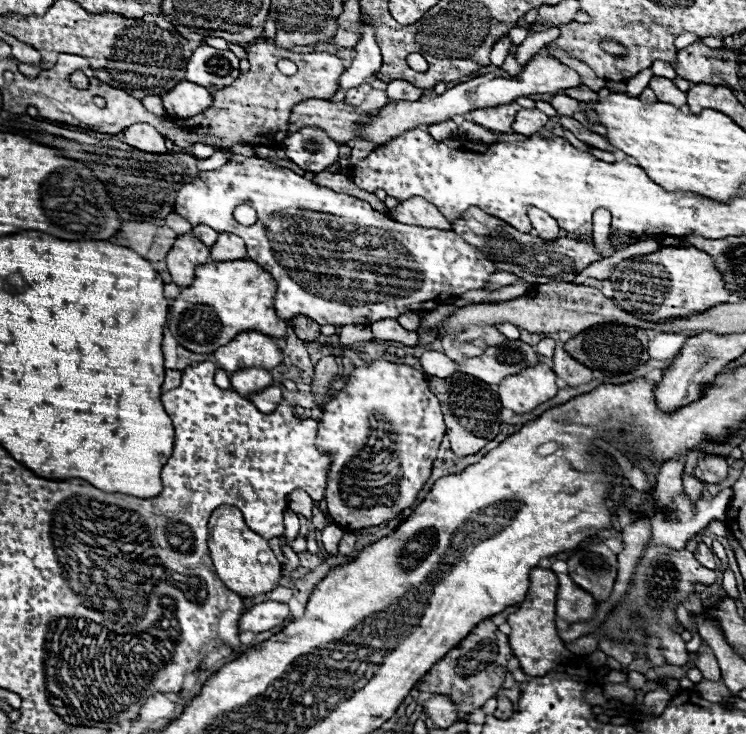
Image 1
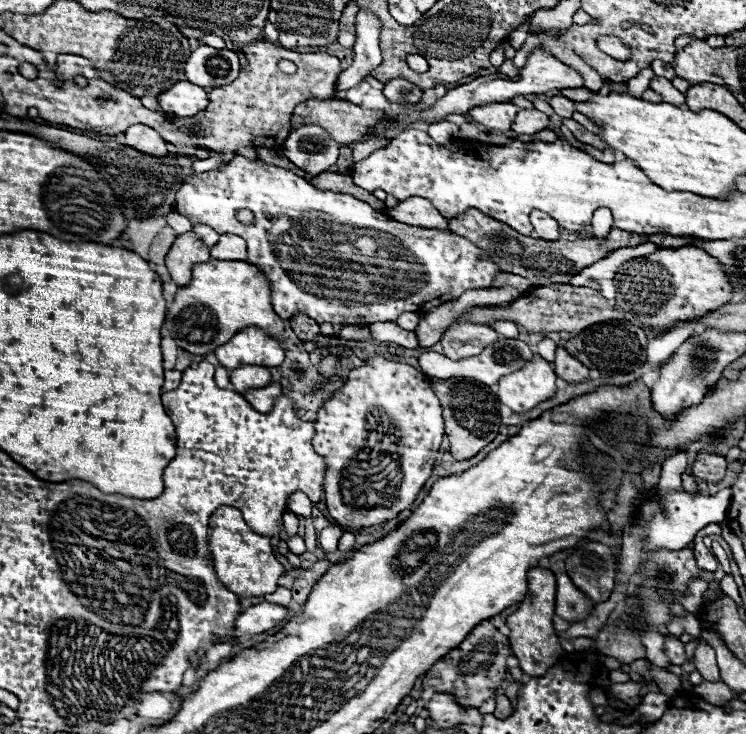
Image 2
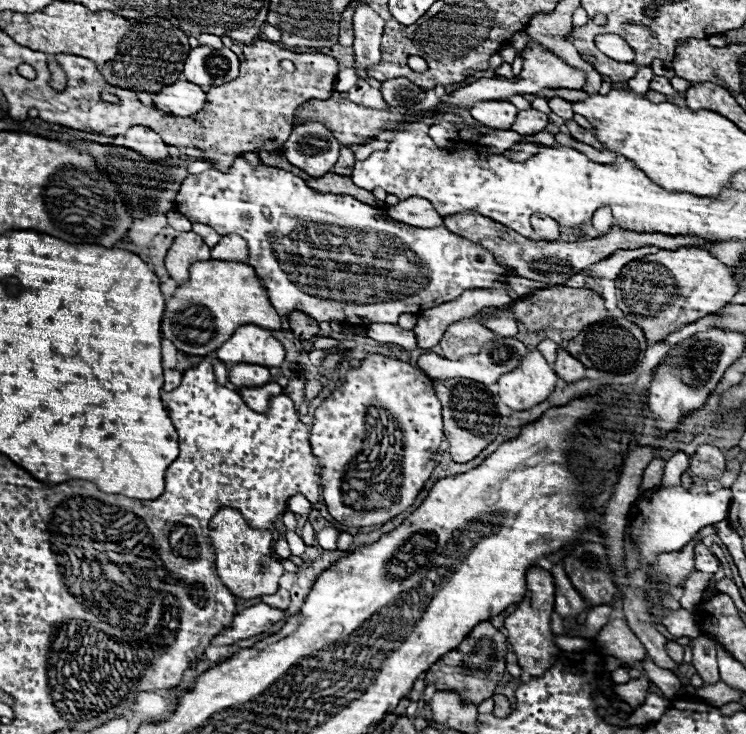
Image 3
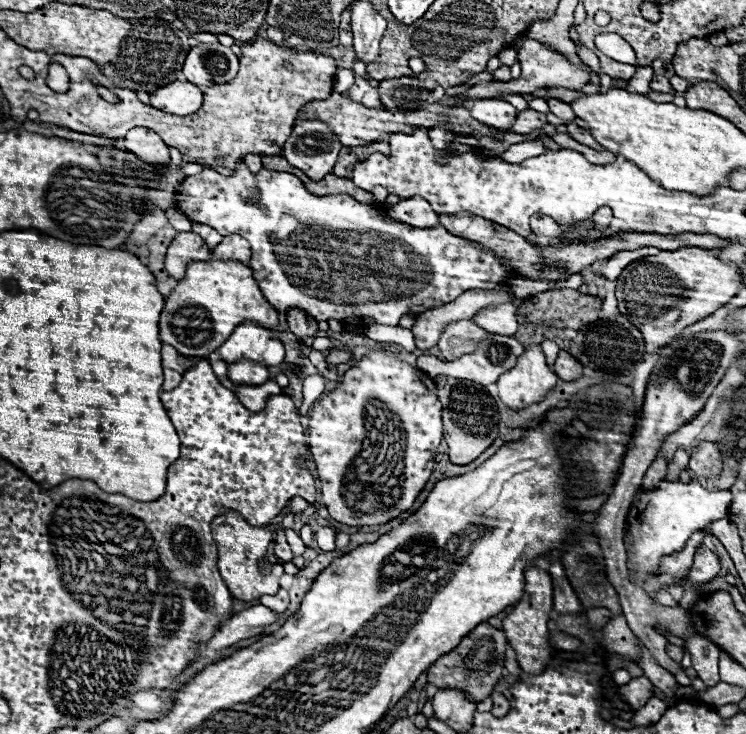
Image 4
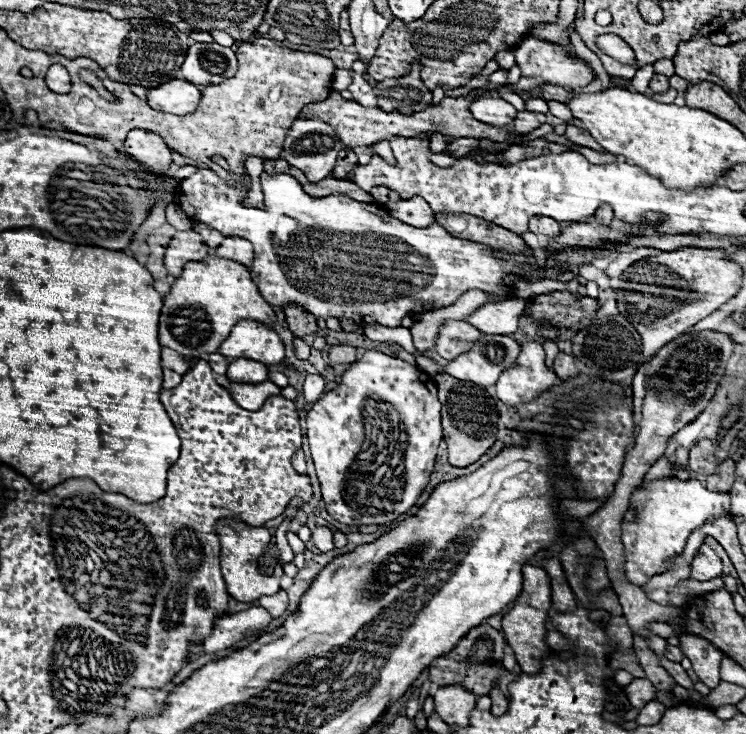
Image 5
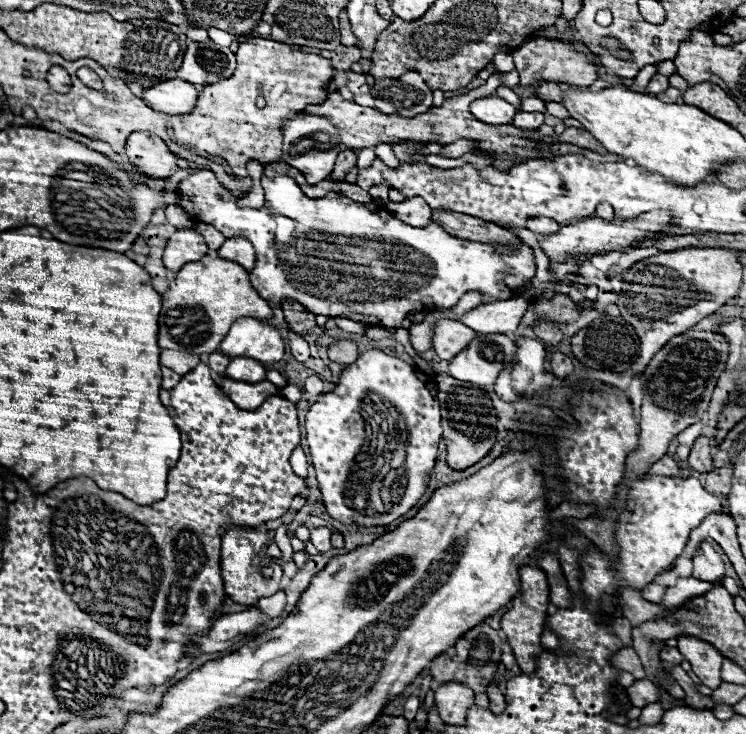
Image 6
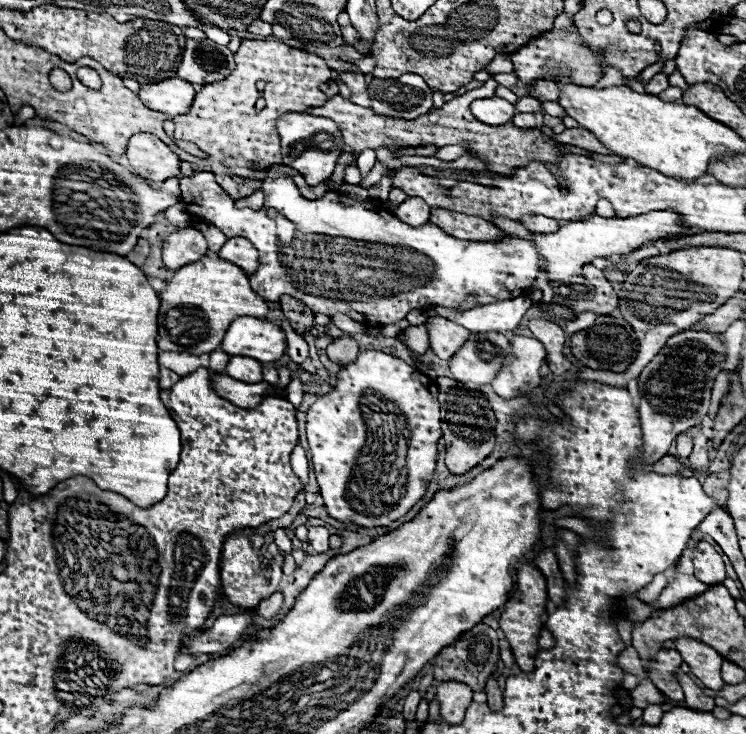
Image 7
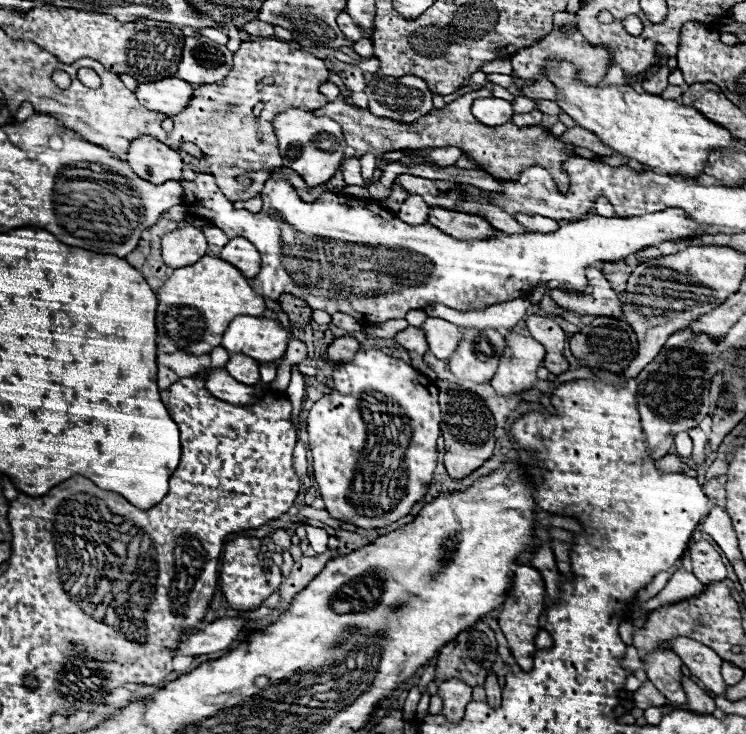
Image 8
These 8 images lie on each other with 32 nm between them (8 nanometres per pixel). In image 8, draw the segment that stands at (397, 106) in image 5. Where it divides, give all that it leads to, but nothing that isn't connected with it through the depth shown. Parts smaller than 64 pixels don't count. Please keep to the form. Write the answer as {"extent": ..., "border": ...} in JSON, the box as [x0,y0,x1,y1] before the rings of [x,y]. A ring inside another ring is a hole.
{"extent":[364,74,434,124],"border":[[[374,74],[364,92],[368,96],[368,110],[374,116],[400,120],[402,124],[414,124],[434,108],[432,92],[416,76],[390,78]]]}

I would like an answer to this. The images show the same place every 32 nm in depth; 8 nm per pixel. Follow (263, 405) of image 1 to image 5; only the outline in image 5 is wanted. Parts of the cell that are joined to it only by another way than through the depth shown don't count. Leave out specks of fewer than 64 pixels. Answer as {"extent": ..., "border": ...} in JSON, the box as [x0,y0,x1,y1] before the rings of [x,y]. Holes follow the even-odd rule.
{"extent":[226,380,280,410],"border":[[[266,380],[264,384],[256,384],[256,386],[254,384],[232,384],[232,382],[228,382],[226,390],[236,400],[236,404],[240,404],[244,410],[258,410],[266,402],[266,398],[280,394],[280,388],[270,380]]]}

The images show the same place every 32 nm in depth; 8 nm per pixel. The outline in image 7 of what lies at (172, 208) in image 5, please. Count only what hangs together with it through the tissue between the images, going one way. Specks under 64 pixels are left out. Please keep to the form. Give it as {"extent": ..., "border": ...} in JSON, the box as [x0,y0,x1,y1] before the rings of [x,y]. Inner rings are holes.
{"extent":[164,204,190,228],"border":[[[182,204],[170,206],[164,214],[166,214],[166,218],[168,218],[172,224],[176,224],[178,228],[182,228],[182,226],[190,226],[190,222],[188,222],[188,214],[186,214],[186,210],[184,210]]]}

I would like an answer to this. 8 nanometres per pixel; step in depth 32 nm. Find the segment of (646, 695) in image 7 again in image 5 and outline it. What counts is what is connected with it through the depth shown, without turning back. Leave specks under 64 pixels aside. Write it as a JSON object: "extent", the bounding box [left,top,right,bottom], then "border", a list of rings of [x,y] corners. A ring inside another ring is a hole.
{"extent":[624,678,656,708],"border":[[[636,678],[636,680],[632,680],[632,684],[626,686],[624,692],[626,692],[626,696],[628,696],[628,700],[630,700],[630,704],[632,704],[634,708],[642,708],[642,706],[646,706],[648,702],[656,700],[656,688],[654,688],[654,684],[652,684],[650,680],[646,680],[646,678]]]}

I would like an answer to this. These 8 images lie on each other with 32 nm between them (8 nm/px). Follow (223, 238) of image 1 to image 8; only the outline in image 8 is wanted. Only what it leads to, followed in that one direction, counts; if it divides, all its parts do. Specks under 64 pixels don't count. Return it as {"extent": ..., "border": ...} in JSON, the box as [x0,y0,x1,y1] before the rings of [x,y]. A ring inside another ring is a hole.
{"extent":[220,238,260,280],"border":[[[232,238],[222,248],[220,258],[230,262],[232,266],[236,266],[242,272],[242,276],[248,278],[248,280],[252,280],[252,276],[256,276],[256,272],[260,270],[260,254],[244,238]]]}

